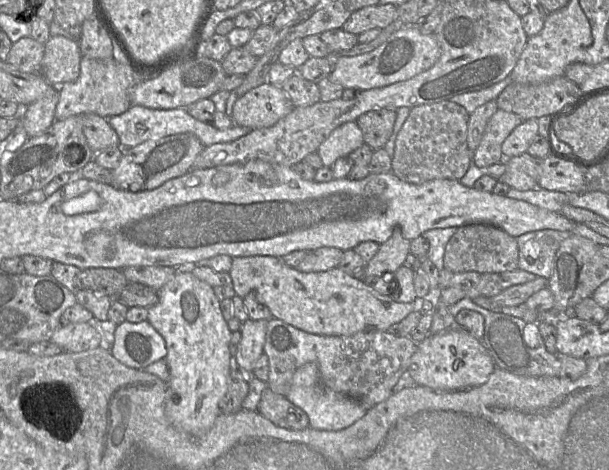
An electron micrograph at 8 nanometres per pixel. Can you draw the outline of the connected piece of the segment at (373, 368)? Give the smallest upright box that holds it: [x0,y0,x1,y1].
[264,317,417,410]

